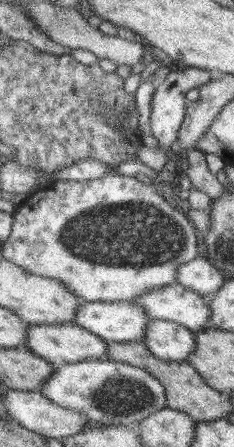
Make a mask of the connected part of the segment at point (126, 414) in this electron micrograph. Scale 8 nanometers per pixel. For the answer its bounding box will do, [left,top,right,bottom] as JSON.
[39,358,169,426]

